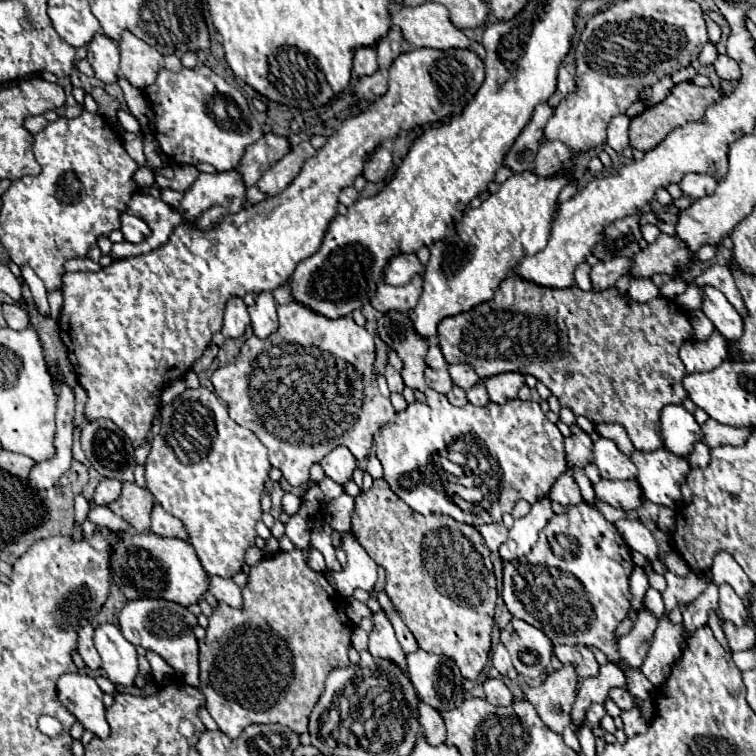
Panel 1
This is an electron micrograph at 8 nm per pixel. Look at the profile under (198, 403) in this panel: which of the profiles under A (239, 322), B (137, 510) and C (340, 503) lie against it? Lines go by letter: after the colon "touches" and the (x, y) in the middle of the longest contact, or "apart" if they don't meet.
A: apart
B: touches (151, 493)
C: apart

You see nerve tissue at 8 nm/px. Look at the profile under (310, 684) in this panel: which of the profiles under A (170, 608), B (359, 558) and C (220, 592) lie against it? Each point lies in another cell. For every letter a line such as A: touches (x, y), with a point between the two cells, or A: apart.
A: touches (198, 664)
B: touches (334, 588)
C: touches (234, 607)

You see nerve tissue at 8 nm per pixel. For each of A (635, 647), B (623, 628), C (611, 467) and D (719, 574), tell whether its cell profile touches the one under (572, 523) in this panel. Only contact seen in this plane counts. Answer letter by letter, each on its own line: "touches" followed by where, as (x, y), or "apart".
A: touches (619, 653)
B: touches (618, 624)
C: apart
D: apart

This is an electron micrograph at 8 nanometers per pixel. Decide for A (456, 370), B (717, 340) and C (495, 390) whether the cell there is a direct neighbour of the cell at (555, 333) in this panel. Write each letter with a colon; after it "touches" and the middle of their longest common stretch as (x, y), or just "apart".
A: touches (471, 367)
B: touches (679, 356)
C: touches (505, 372)

